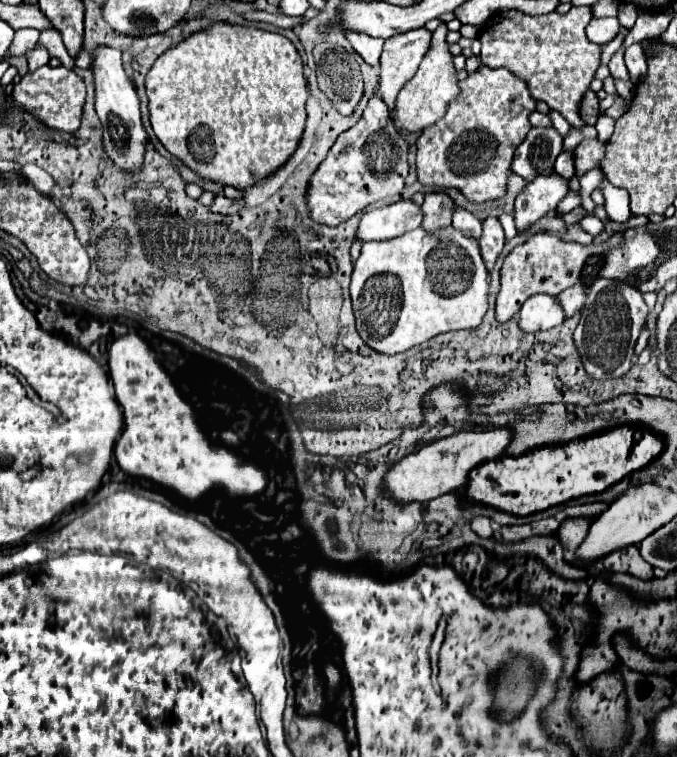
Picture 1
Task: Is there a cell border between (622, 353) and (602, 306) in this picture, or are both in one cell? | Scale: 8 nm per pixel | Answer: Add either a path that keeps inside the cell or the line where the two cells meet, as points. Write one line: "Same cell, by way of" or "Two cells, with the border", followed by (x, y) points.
Same cell, by way of (606, 332)

